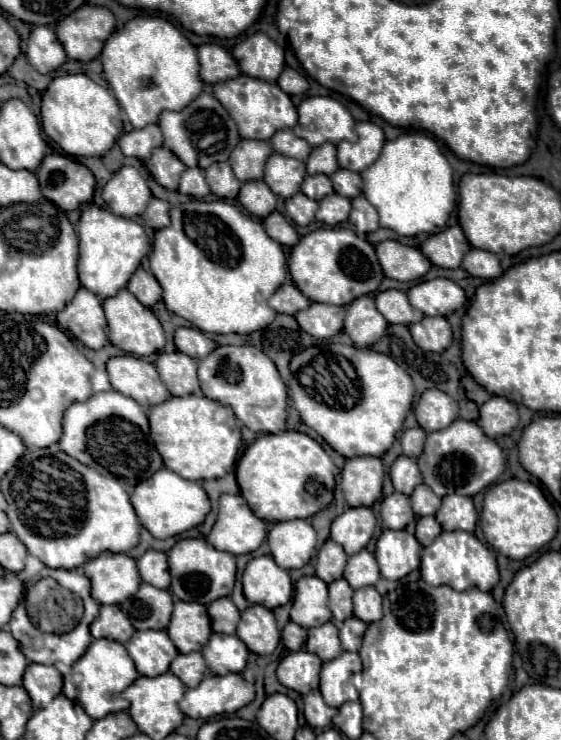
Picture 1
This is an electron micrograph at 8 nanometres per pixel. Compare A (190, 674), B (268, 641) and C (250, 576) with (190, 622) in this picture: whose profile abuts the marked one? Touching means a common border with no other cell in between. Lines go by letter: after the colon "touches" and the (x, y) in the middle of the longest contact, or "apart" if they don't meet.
A: touches (189, 652)
B: apart
C: apart

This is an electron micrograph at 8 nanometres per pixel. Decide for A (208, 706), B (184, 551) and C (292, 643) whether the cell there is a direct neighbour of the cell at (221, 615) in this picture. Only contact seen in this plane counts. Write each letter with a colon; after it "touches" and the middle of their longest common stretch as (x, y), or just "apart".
A: apart
B: touches (216, 599)
C: apart

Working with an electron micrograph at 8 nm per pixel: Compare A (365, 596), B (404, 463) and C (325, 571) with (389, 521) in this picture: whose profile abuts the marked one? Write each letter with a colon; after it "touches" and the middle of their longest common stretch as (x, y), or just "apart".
A: apart
B: touches (402, 493)
C: apart

